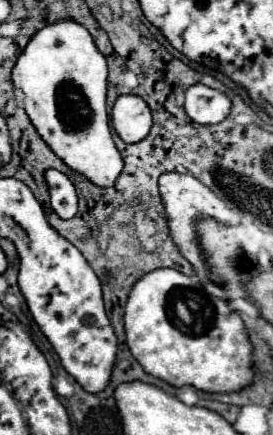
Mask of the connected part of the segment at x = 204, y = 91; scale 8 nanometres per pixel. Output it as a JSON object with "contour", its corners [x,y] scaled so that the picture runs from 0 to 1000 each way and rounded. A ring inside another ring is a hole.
{"contour":[[[718,191],[681,209],[674,246],[703,278],[740,283],[740,287],[777,287],[777,283],[806,283],[835,269],[842,228],[777,200]]]}

